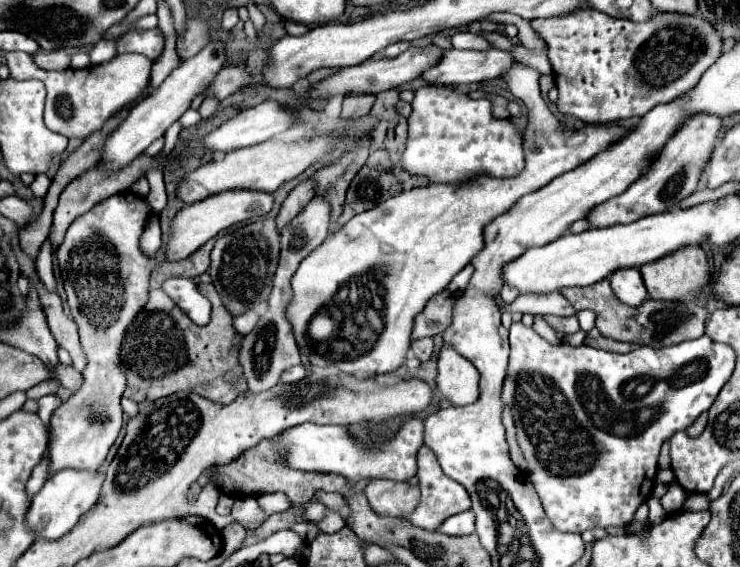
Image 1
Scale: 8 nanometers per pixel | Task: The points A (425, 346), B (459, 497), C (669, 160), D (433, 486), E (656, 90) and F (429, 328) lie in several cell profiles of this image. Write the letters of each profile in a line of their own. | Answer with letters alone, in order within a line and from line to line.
A
B D
C
E
F

